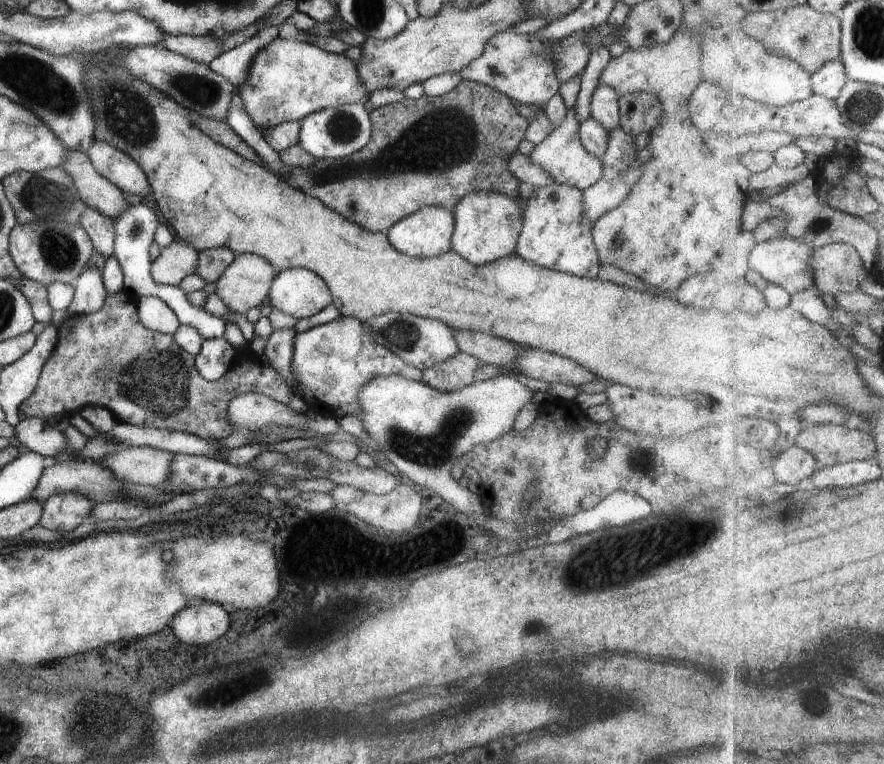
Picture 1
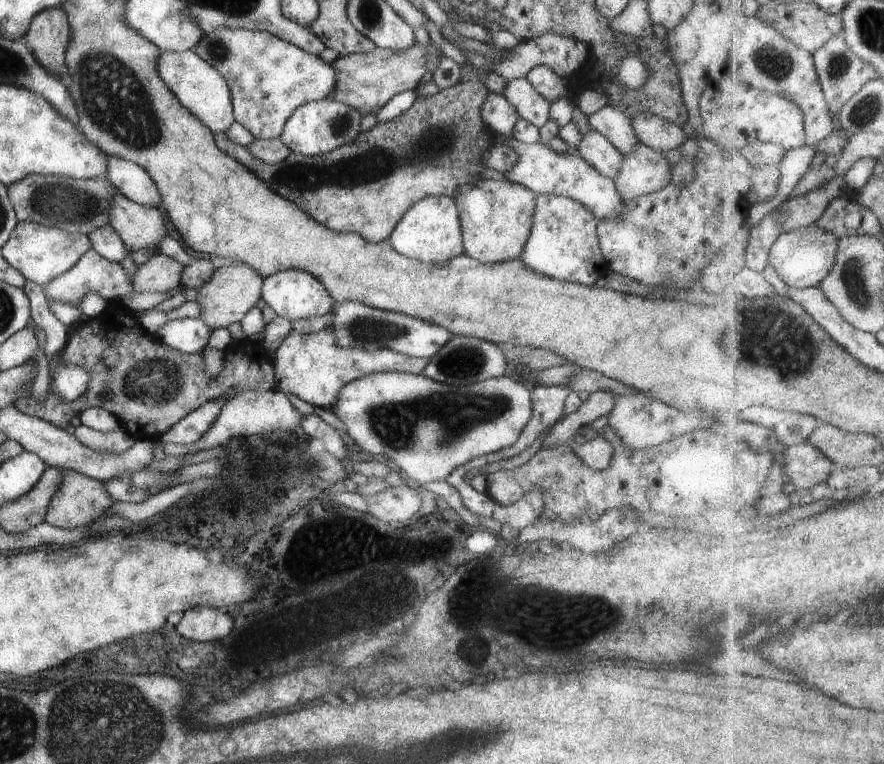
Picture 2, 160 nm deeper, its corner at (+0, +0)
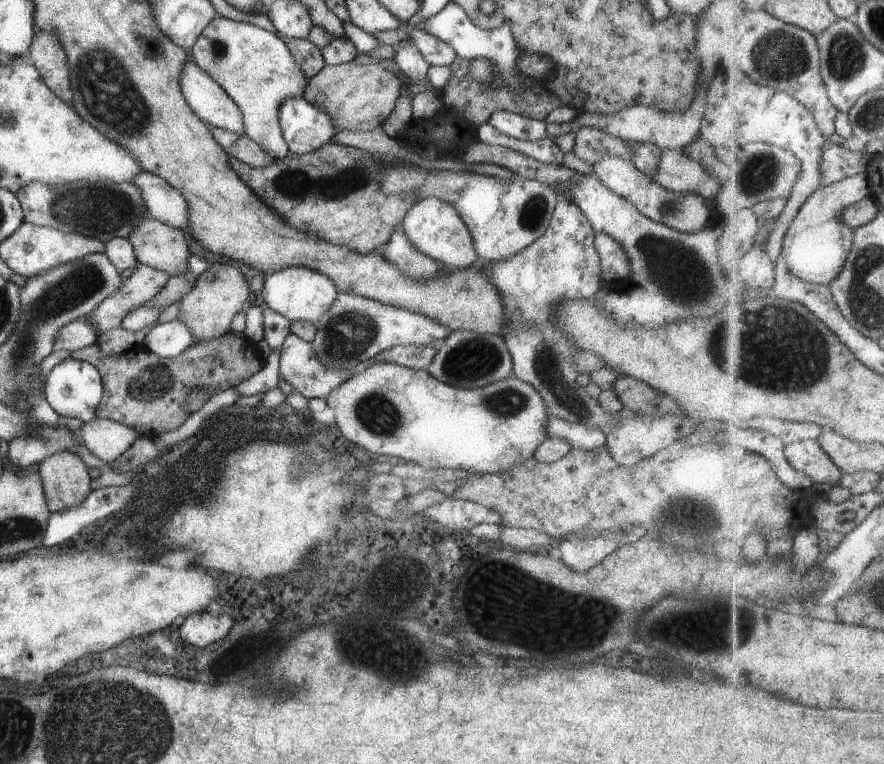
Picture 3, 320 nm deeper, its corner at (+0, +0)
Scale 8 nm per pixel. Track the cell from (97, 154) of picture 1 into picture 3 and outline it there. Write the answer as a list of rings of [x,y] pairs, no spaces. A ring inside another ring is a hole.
[[[145,171],[135,174],[129,180],[129,184],[139,188],[141,200],[145,204],[145,212],[150,219],[167,224],[167,226],[175,226],[175,229],[186,229],[187,204],[175,188],[171,188],[161,178]]]

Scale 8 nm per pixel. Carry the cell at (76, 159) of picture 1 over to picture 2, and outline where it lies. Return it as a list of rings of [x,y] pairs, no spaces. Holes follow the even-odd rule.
[[[113,188],[113,196],[111,196],[111,208],[107,204],[107,218],[107,225],[117,232],[123,245],[131,251],[152,248],[155,249],[155,253],[159,240],[165,236],[165,222],[163,222],[159,210],[156,210],[155,207],[136,204],[120,194],[115,188]]]

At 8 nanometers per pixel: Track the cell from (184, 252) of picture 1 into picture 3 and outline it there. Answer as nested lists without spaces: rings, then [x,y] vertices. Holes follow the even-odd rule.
[[[138,264],[111,296],[107,296],[91,310],[87,315],[87,324],[97,332],[97,335],[120,327],[123,316],[152,300],[159,290],[163,289],[167,280],[169,280],[167,272]]]

